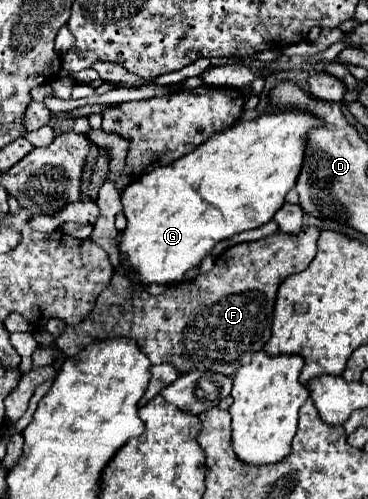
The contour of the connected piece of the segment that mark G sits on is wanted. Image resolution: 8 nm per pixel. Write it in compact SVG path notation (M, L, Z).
M296 109L268 113L254 121L238 121L222 133L212 135L192 153L130 183L120 195L128 223L126 229L120 233L118 253L122 267L128 267L132 271L132 293L142 293L152 283L180 283L184 273L198 267L202 259L210 255L218 241L268 223L284 205L286 193L296 183L304 157L306 133L314 125L318 125L316 117L312 117L310 113L298 113Z

